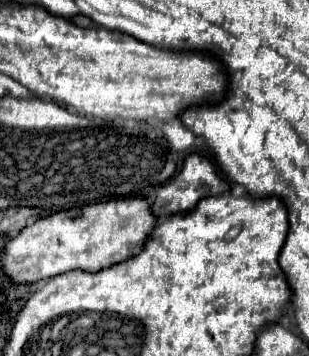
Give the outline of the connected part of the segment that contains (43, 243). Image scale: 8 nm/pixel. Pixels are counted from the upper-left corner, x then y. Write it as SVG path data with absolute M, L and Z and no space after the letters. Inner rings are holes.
M112 197L108 201L50 213L34 225L24 227L6 243L4 271L16 283L40 281L72 269L100 271L140 253L156 221L158 219L150 215L148 197Z

